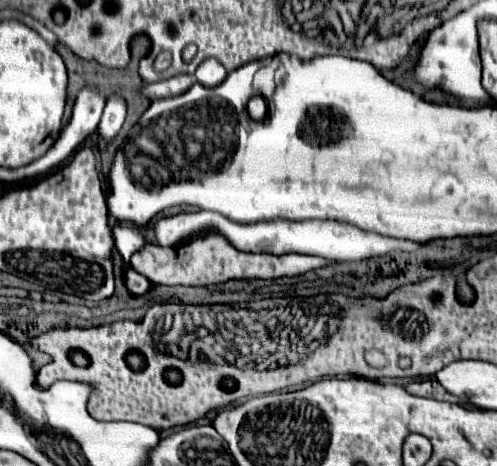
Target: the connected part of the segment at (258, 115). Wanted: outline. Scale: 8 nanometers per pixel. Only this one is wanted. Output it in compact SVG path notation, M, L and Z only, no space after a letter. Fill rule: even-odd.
M253 97L253 99L249 101L247 113L249 113L249 117L251 117L253 121L263 119L265 113L267 113L267 103L265 103L265 99L263 99L263 97Z

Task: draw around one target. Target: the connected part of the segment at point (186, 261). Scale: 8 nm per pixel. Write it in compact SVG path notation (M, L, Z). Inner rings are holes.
M207 233L195 237L191 243L181 247L161 247L147 243L141 253L133 255L133 269L145 275L155 285L185 285L185 287L207 287L225 283L229 279L281 279L281 277L295 277L305 275L307 271L321 269L331 265L331 261L323 257L309 257L309 255L255 255L237 251L223 235Z

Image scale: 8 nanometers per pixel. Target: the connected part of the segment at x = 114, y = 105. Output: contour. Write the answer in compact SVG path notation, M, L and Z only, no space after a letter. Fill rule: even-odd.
M111 95L105 103L105 111L101 115L101 123L97 127L97 133L109 143L115 139L115 135L121 131L121 125L125 121L125 101L119 95Z

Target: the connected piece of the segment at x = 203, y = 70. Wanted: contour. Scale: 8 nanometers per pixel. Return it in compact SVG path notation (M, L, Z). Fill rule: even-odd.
M205 59L197 67L195 77L197 77L197 83L207 85L207 87L215 87L215 85L221 85L225 81L227 71L225 71L225 67L217 59Z

